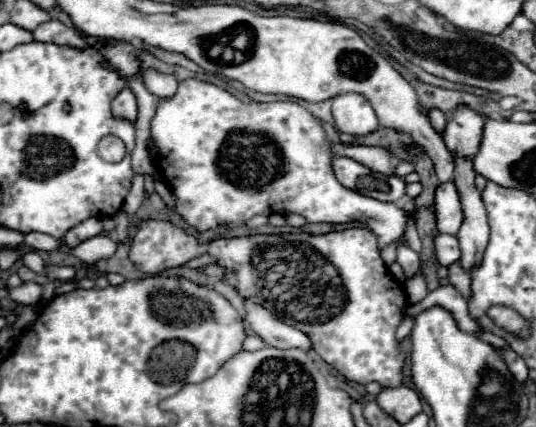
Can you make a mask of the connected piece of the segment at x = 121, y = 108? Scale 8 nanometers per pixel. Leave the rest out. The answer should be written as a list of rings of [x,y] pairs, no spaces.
[[[125,87],[111,103],[111,111],[115,117],[123,117],[127,121],[135,121],[137,119],[137,97],[133,95],[133,91],[129,87]]]

